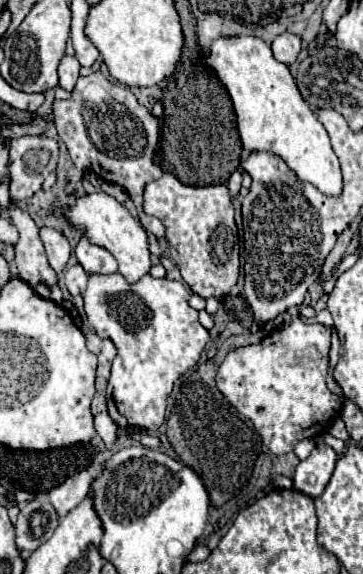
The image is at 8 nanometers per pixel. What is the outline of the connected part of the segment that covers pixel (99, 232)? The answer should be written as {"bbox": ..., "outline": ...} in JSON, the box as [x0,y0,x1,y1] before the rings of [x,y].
{"bbox":[53,192,151,282],"outline":[[[93,192],[85,196],[73,196],[71,204],[61,204],[53,210],[53,214],[63,216],[73,228],[81,230],[83,236],[89,238],[91,244],[103,246],[109,250],[117,262],[119,262],[119,272],[125,276],[129,282],[137,282],[143,274],[149,272],[151,268],[151,254],[147,246],[147,234],[141,228],[141,224],[129,214],[129,210],[119,204],[113,196],[105,192]]]}

